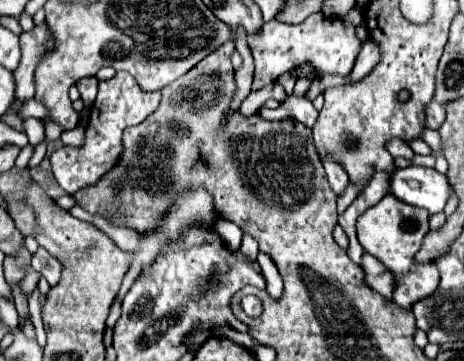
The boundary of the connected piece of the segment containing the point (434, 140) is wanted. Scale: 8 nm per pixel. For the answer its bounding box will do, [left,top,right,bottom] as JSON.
[422,129,442,153]

